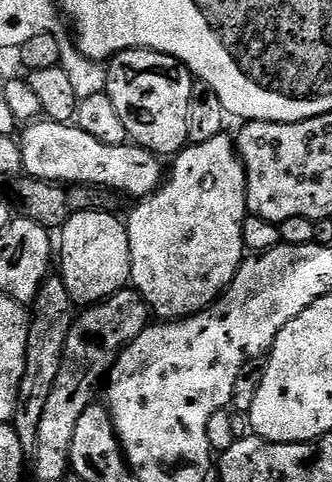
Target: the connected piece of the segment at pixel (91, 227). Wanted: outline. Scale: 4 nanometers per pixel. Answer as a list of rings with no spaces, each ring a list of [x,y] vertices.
[[[109,211],[74,213],[62,226],[62,268],[60,274],[75,304],[102,303],[130,283],[130,246],[126,224]]]

